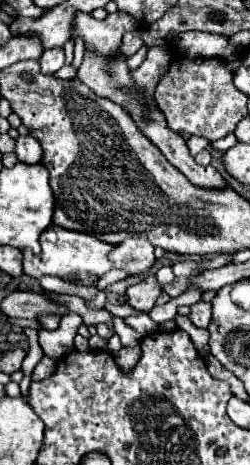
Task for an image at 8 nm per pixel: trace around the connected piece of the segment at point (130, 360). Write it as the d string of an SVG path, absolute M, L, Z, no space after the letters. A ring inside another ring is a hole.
M134 346L134 348L122 348L114 358L116 358L116 364L124 370L124 372L128 372L128 370L132 370L136 364L138 364L138 360L140 360L140 346Z

